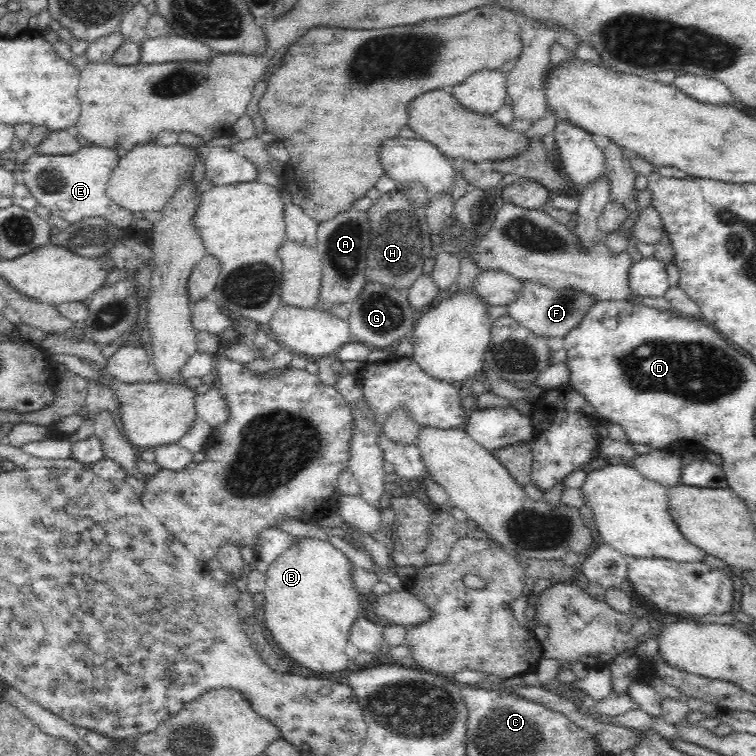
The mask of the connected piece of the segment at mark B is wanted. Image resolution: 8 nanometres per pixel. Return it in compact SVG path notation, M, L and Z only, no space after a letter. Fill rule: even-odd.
M302 538L292 544L290 550L280 554L265 574L263 593L266 604L260 609L260 617L273 641L293 660L293 666L312 672L310 675L336 674L351 667L351 661L346 655L350 630L356 619L365 613L358 599L360 592L349 577L351 568L352 564L346 556L329 541Z

